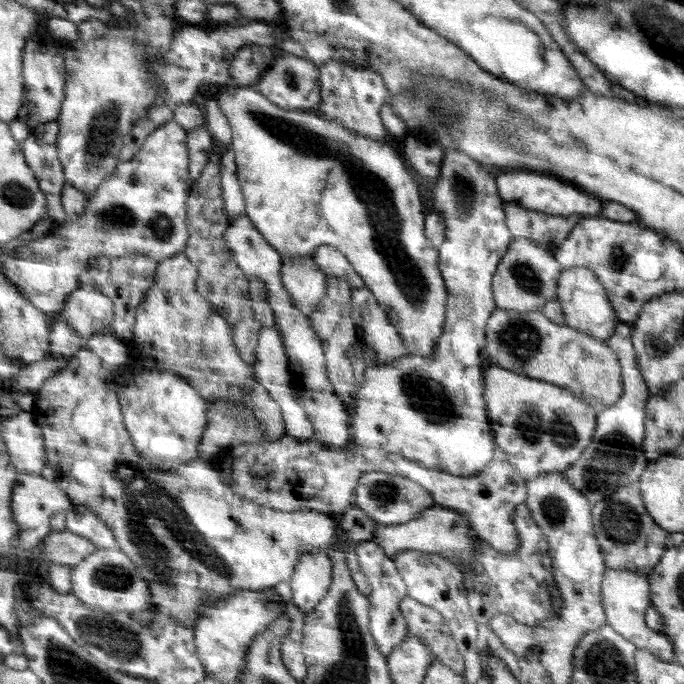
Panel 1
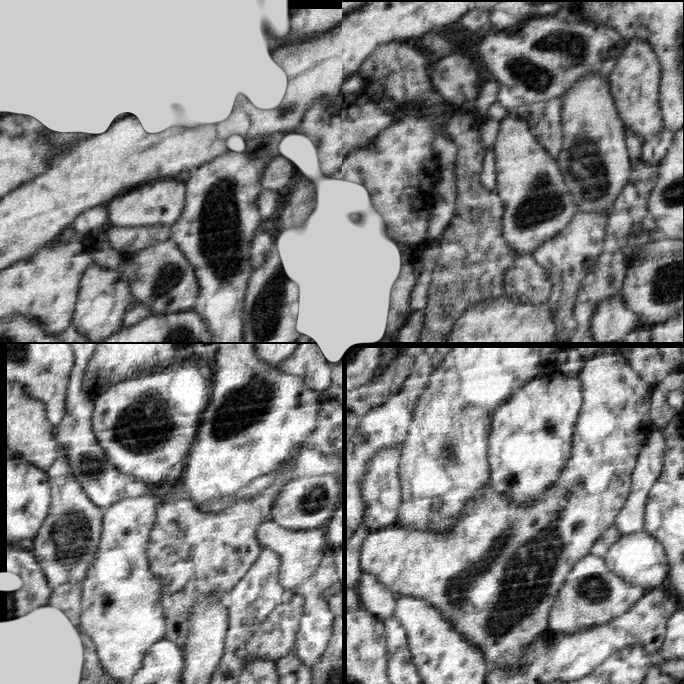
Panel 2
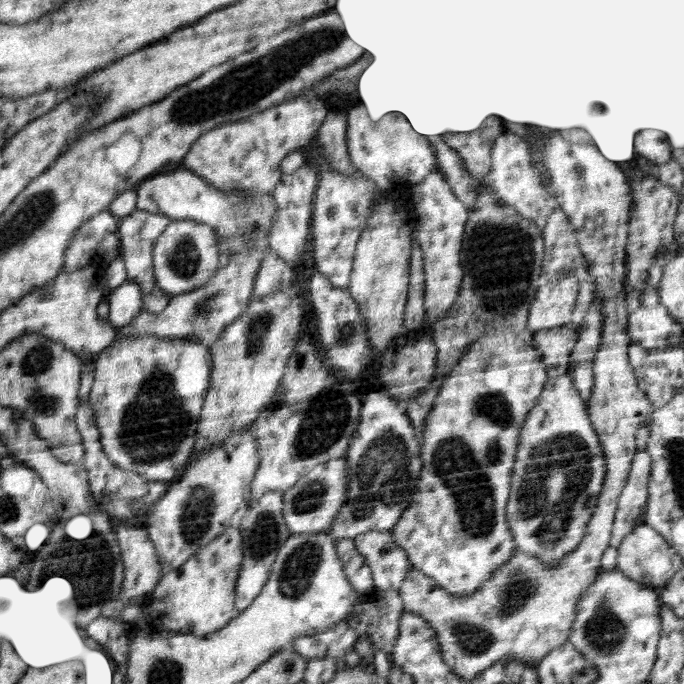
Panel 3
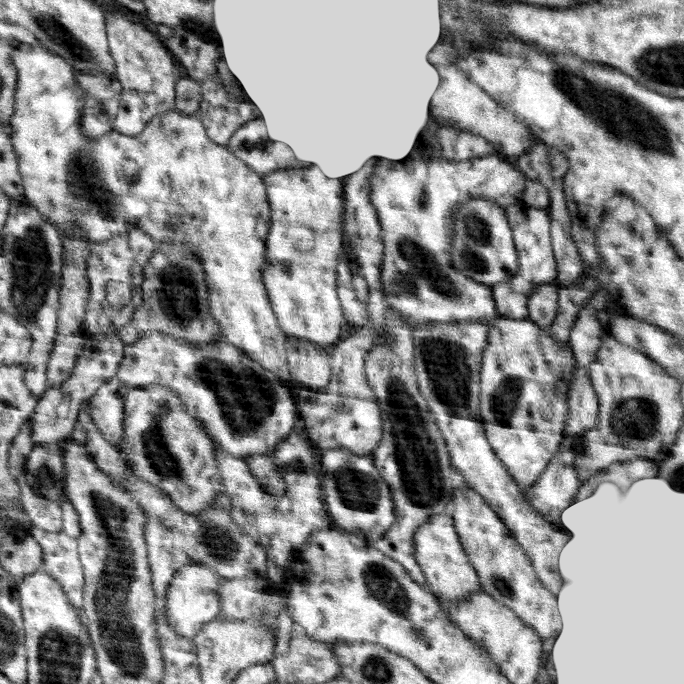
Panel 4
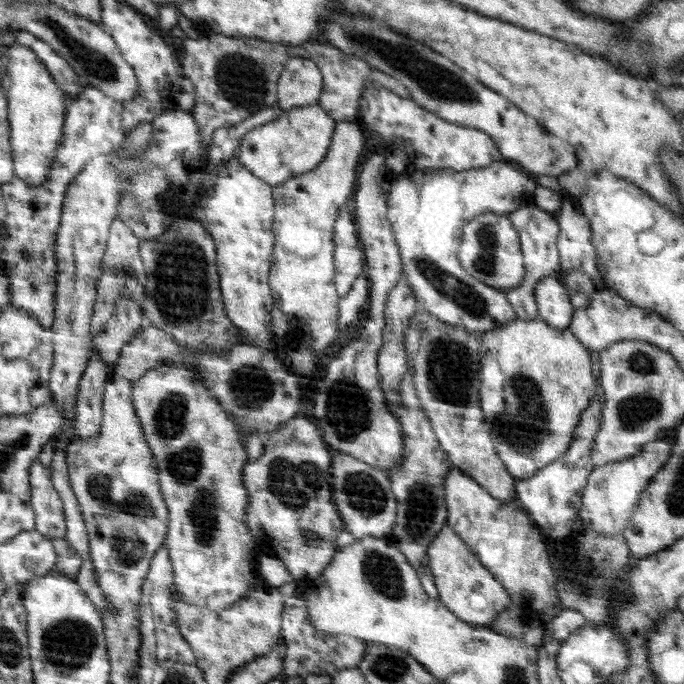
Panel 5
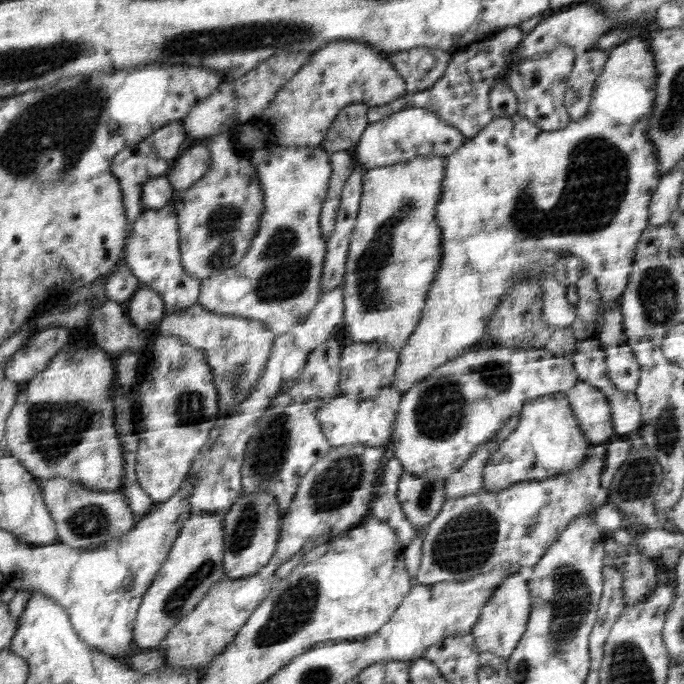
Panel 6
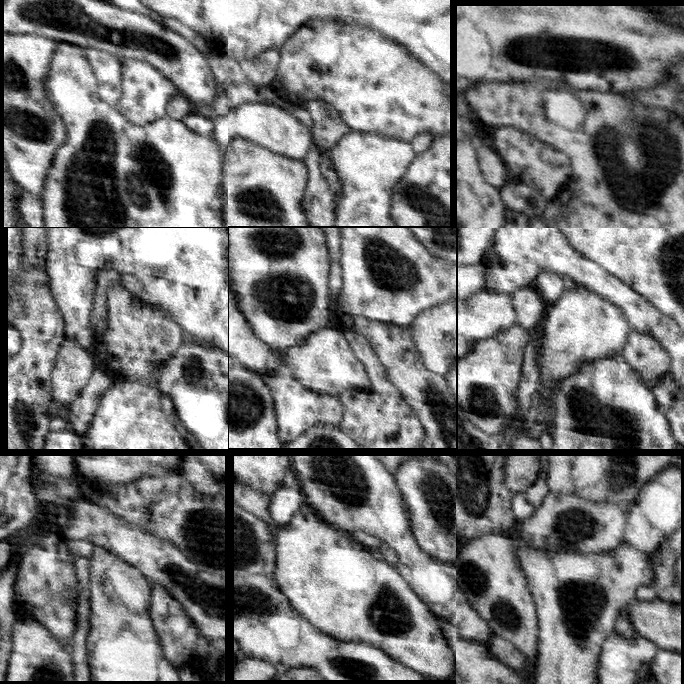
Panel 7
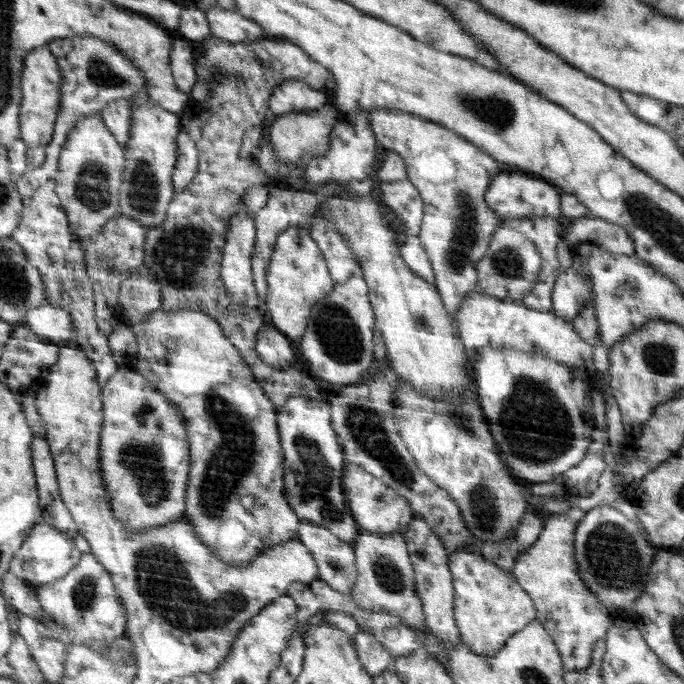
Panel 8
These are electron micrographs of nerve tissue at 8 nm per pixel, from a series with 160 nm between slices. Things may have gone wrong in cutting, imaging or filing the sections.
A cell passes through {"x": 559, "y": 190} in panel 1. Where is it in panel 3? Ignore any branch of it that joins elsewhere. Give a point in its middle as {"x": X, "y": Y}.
{"x": 200, "y": 315}

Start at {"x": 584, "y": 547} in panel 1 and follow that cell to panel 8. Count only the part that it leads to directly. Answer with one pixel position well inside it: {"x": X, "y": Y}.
{"x": 575, "y": 617}

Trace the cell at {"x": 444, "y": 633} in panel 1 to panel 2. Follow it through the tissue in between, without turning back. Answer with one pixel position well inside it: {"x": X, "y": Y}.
{"x": 275, "y": 636}

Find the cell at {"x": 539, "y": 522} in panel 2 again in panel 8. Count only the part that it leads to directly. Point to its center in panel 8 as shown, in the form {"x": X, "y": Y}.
{"x": 185, "y": 606}

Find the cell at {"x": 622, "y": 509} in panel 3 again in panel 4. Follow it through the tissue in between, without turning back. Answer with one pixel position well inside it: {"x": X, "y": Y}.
{"x": 46, "y": 515}

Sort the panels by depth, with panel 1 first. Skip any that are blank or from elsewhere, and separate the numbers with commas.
1, 2, 8, 3, 5, 4, 6, 7

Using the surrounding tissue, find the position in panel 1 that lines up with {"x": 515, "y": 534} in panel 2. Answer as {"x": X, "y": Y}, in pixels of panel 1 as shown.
{"x": 173, "y": 528}

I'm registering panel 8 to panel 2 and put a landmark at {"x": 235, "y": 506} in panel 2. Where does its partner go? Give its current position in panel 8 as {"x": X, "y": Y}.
{"x": 455, "y": 505}

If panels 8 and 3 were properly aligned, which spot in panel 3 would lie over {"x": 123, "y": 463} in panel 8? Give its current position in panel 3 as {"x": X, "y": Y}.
{"x": 560, "y": 463}

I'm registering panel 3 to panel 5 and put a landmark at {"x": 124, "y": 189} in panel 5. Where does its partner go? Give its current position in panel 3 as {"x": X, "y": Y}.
{"x": 559, "y": 189}

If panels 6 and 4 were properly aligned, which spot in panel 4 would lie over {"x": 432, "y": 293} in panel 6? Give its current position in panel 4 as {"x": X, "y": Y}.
{"x": 251, "y": 293}

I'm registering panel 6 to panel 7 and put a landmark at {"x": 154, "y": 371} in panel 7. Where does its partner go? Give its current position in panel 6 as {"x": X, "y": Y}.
{"x": 537, "y": 378}

